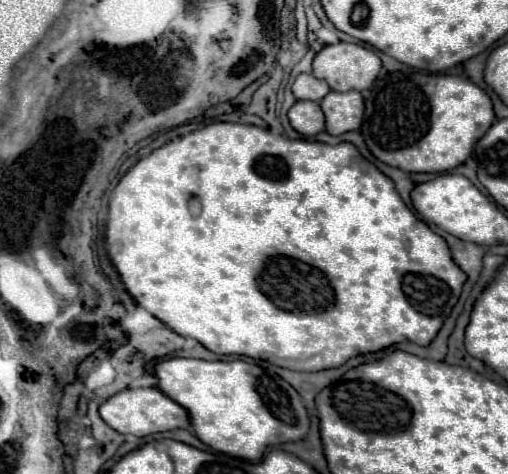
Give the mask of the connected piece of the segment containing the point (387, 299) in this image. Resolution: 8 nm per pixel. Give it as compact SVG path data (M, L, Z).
M242 123L206 125L190 135L158 147L130 167L128 173L118 181L108 205L106 243L108 255L128 293L140 307L150 311L166 327L182 337L200 341L206 349L218 355L246 355L292 371L322 371L340 367L350 357L374 353L404 339L418 345L428 345L436 337L446 315L456 305L466 281L462 269L452 261L446 241L410 213L396 193L394 183L370 161L366 161L352 143L326 145L304 139L292 141L282 135L272 135L256 125Z

